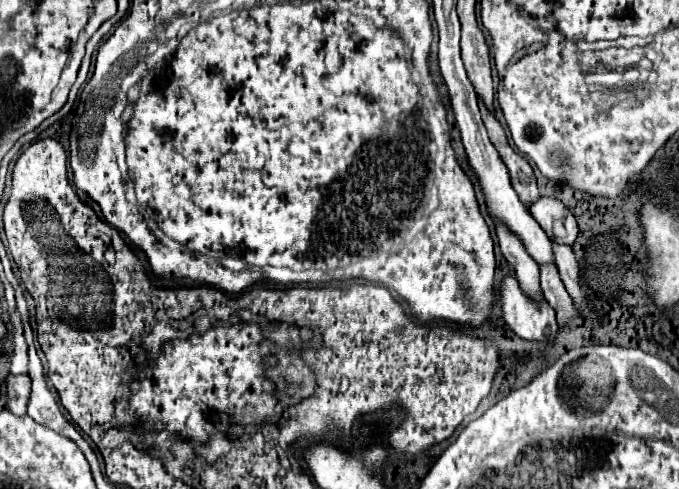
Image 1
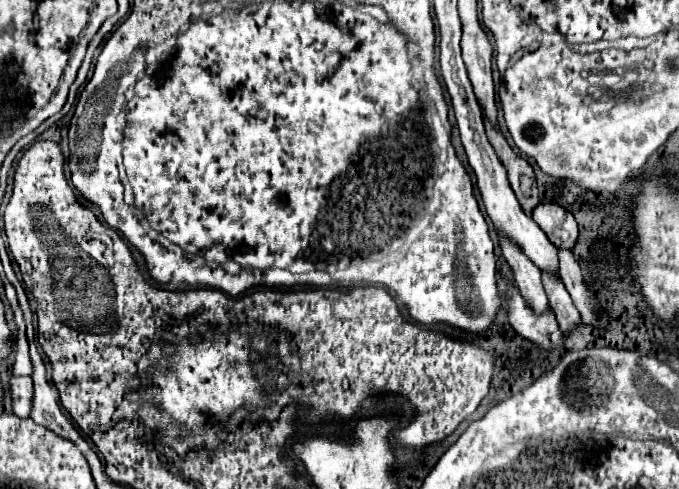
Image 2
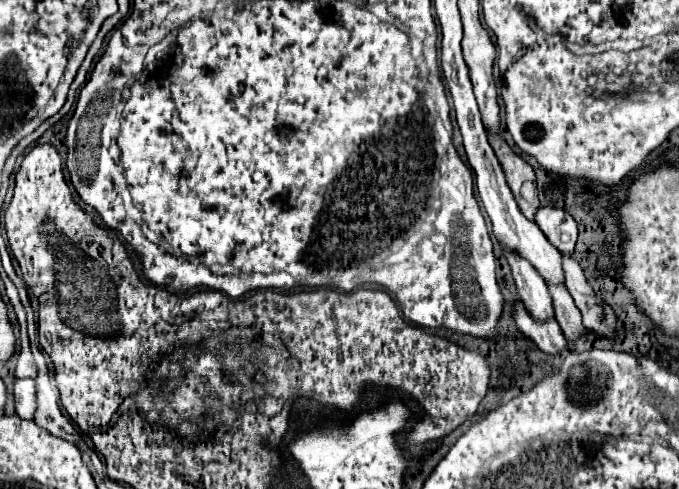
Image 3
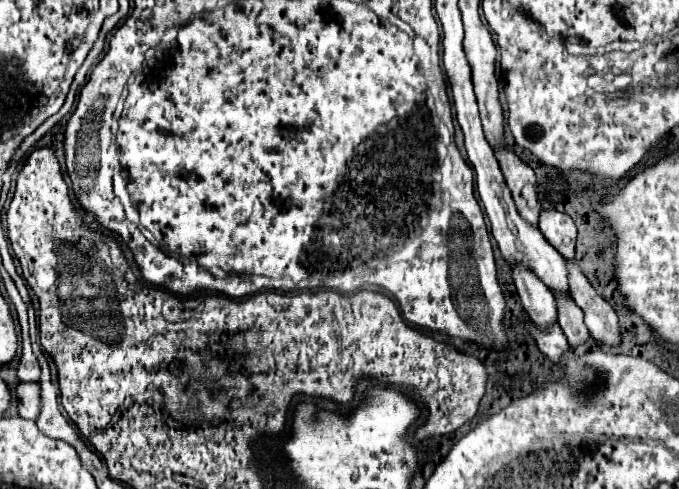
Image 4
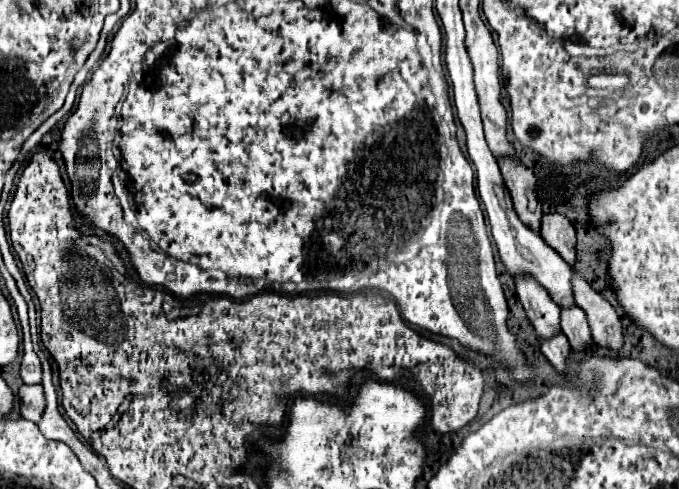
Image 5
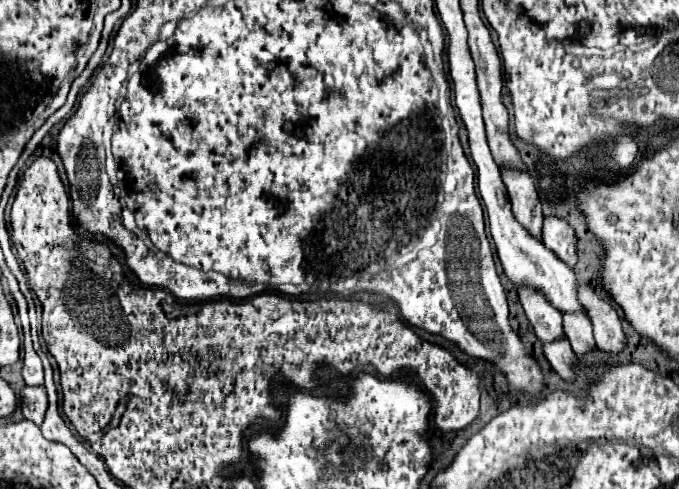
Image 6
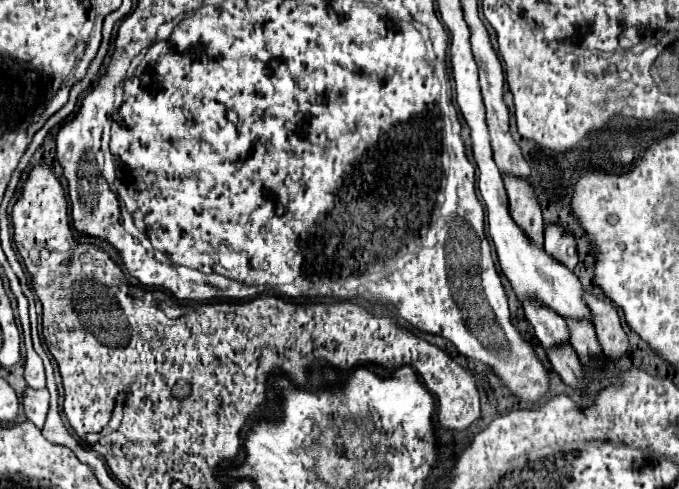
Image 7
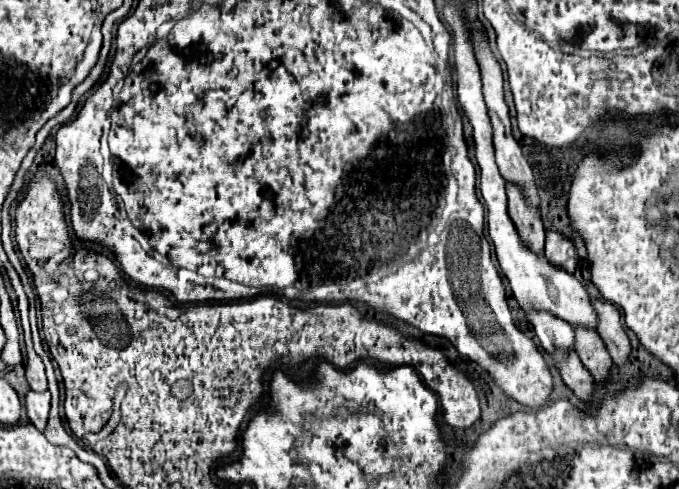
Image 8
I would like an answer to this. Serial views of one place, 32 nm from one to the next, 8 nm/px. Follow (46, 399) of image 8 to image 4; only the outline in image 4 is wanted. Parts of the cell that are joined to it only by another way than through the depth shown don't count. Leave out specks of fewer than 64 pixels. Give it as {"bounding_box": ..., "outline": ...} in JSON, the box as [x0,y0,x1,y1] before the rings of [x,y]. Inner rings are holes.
{"bounding_box":[16,382,40,420],"outline":[[[20,382],[16,388],[18,412],[26,420],[36,420],[40,412],[40,386],[34,382]]]}

